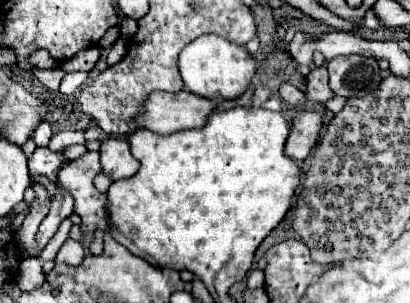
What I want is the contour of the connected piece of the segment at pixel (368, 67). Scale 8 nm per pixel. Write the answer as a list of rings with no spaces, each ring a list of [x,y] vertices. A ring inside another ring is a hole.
[[[342,55],[328,63],[330,71],[330,89],[334,95],[362,97],[374,91],[380,81],[380,67],[376,59],[362,57],[362,55]]]

